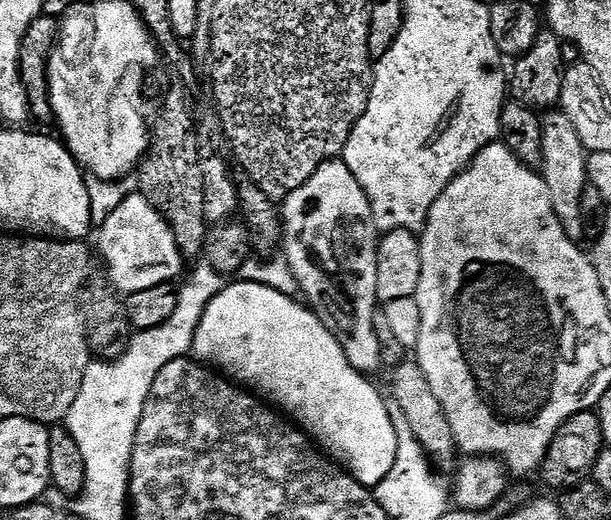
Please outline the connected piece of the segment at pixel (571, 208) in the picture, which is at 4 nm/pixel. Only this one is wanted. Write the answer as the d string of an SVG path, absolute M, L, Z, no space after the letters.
M548 110L543 113L540 125L544 131L542 150L544 167L542 175L554 202L554 214L558 214L558 222L562 222L562 230L571 240L583 241L586 217L584 214L584 192L590 188L587 176L587 160L589 153L582 146L582 138L578 138L578 130L574 130L574 122L566 118L563 110Z

